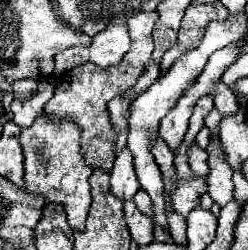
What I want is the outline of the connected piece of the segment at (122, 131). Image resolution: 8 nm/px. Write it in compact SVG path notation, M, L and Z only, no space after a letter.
M117 96L109 102L109 122L115 128L117 139L115 141L115 153L119 153L127 144L127 137L129 133L129 124L125 120L130 114L131 100Z

